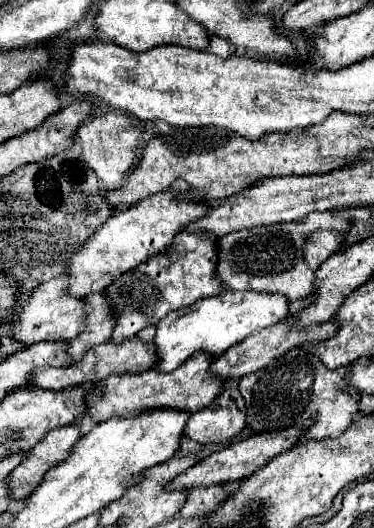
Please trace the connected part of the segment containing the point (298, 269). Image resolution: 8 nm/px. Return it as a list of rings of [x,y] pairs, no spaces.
[[[310,212],[296,222],[280,222],[272,226],[258,226],[250,230],[230,232],[220,238],[218,280],[228,290],[256,290],[280,292],[294,300],[308,298],[316,290],[316,270],[320,264],[340,250],[344,236],[352,228],[352,218],[344,212]]]

